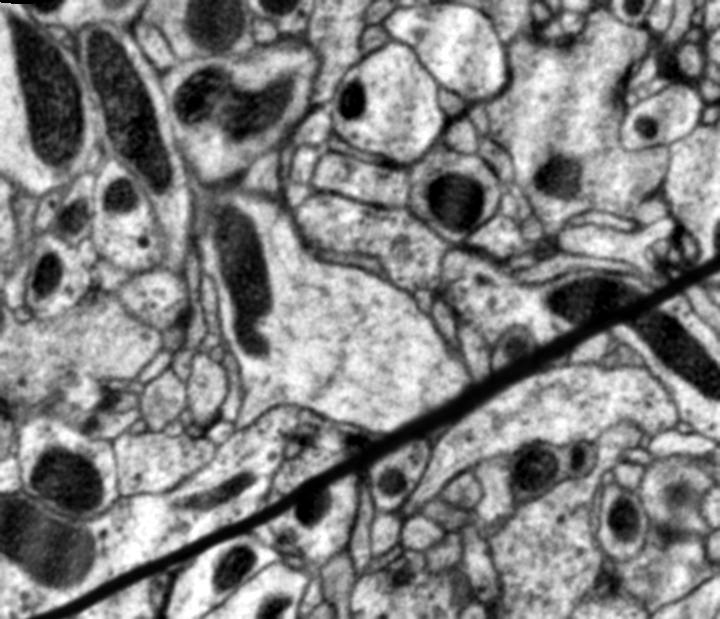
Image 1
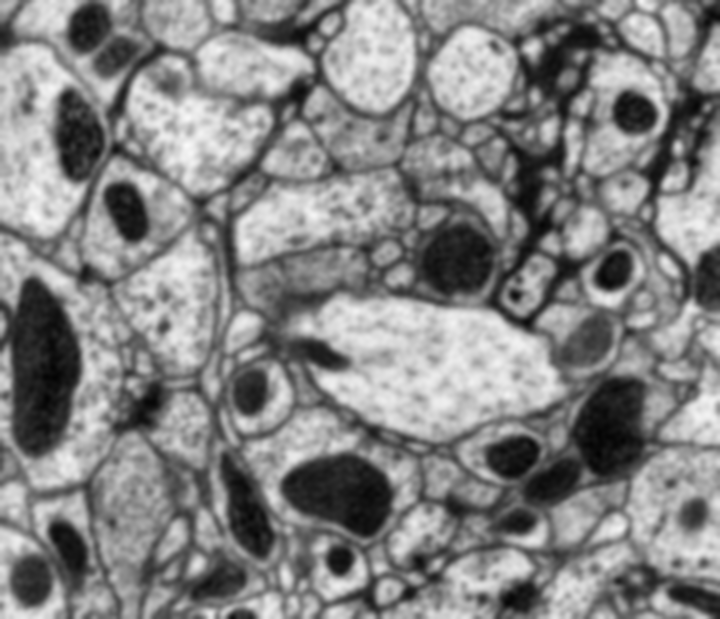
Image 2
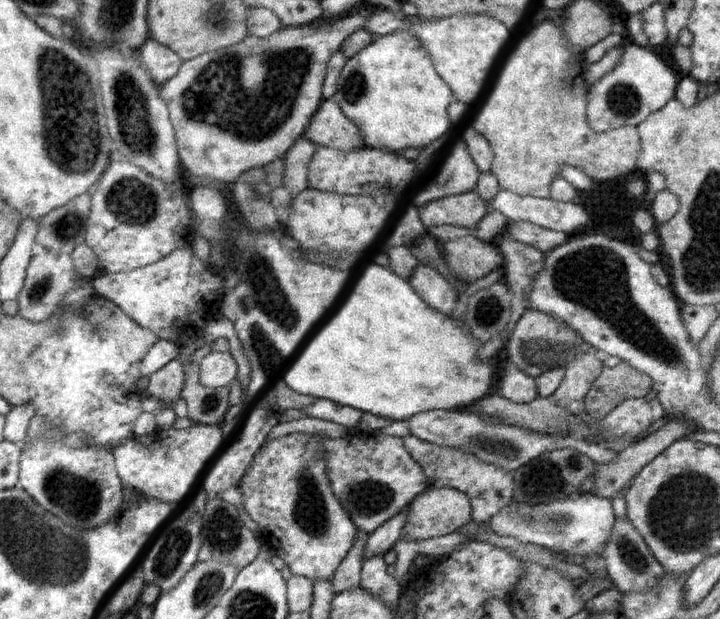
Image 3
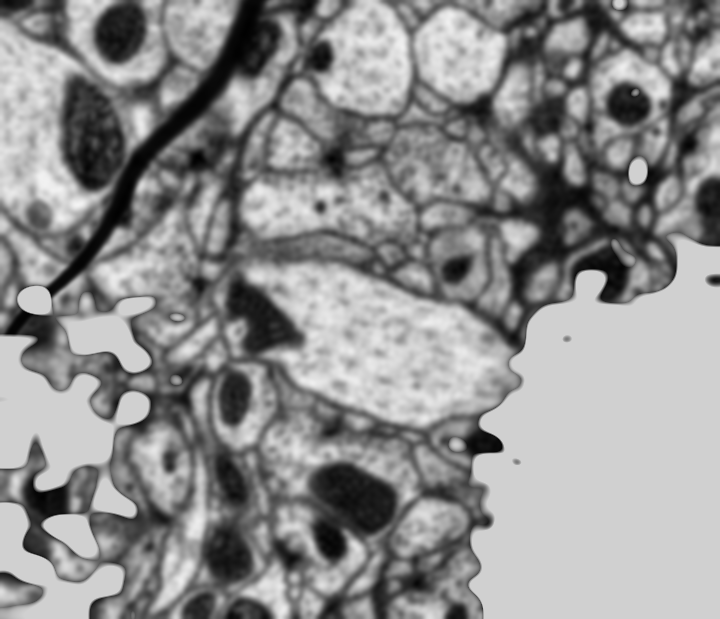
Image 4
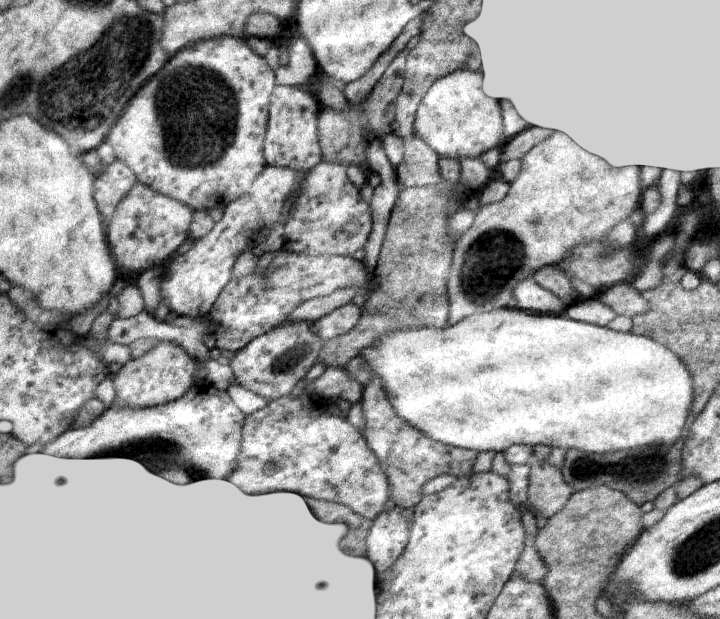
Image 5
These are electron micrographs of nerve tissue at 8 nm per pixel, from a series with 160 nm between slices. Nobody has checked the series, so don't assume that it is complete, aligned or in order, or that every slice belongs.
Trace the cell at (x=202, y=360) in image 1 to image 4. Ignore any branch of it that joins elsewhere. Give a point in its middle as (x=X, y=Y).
(x=193, y=347)

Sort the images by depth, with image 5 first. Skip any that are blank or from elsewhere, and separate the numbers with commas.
5, 2, 4, 3, 1

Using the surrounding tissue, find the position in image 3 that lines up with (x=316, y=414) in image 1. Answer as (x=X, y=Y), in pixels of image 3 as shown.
(x=293, y=387)

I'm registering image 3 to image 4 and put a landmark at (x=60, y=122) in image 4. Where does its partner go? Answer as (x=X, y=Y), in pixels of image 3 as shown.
(x=48, y=114)

